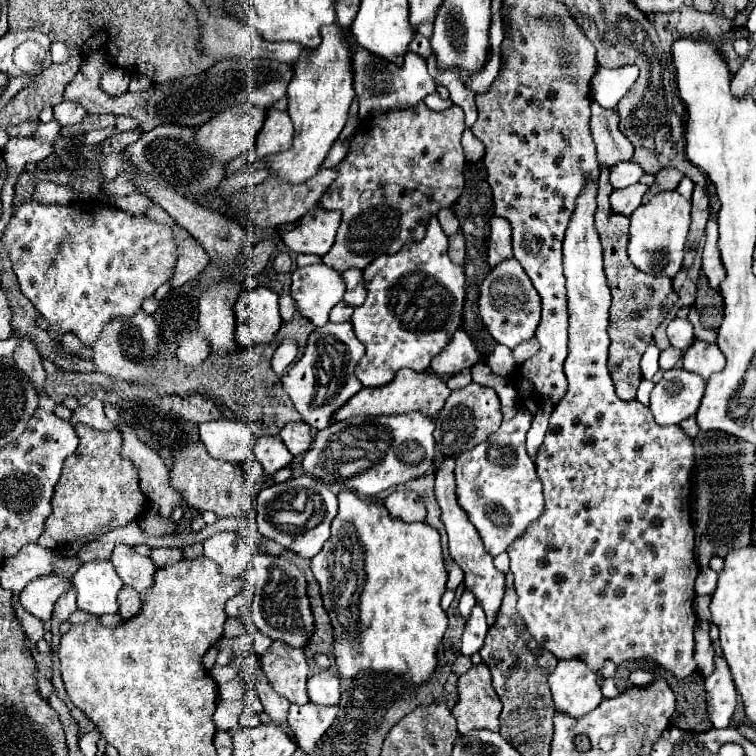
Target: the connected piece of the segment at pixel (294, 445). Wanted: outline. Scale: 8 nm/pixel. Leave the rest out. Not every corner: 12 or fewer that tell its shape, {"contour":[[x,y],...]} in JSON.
{"contour":[[289,422],[279,436],[293,456],[303,454],[313,442],[305,422]]}

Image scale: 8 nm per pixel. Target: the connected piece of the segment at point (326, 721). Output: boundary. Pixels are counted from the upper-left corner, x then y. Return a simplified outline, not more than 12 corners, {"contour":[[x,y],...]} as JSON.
{"contour":[[291,706],[289,726],[303,752],[311,752],[339,706]]}

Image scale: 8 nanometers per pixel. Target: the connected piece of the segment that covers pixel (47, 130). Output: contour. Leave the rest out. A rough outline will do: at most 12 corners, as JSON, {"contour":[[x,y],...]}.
{"contour":[[55,120],[39,122],[35,136],[53,142],[61,130]]}

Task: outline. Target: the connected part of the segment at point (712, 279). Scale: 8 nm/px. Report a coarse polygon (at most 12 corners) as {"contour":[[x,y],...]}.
{"contour":[[711,214],[705,228],[703,272],[709,284],[719,288],[723,280],[717,250],[717,218]]}

